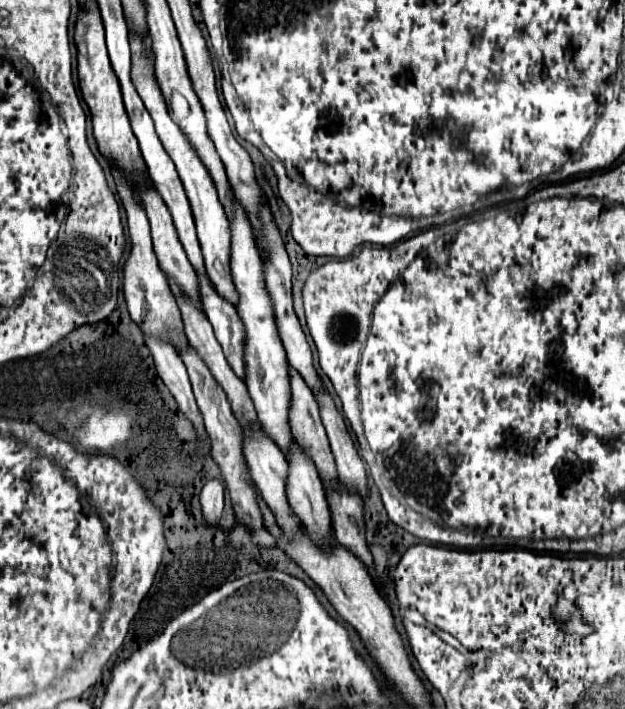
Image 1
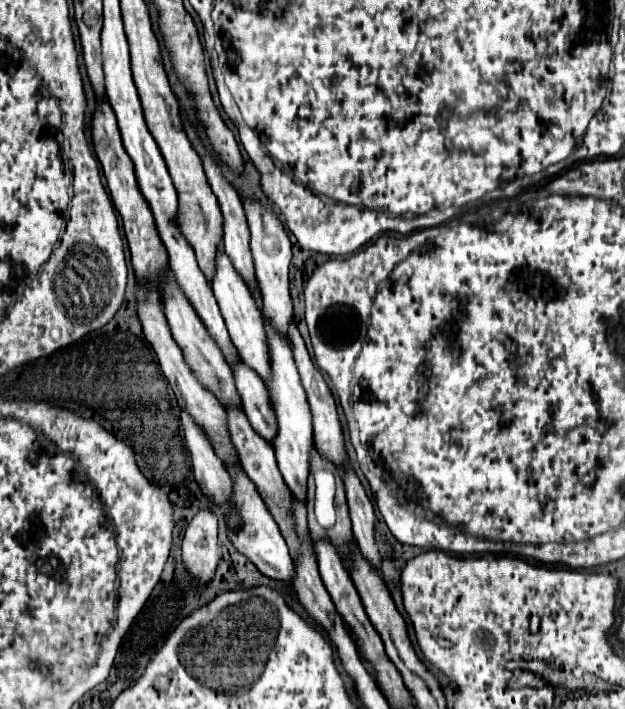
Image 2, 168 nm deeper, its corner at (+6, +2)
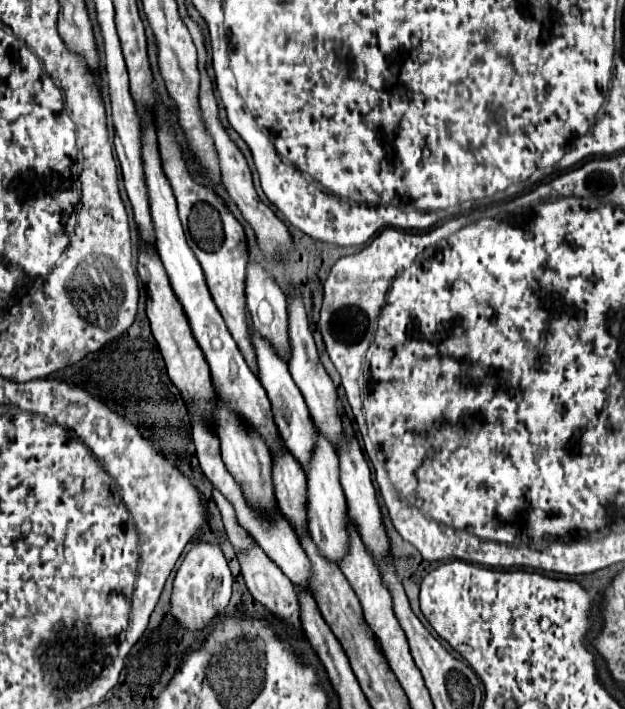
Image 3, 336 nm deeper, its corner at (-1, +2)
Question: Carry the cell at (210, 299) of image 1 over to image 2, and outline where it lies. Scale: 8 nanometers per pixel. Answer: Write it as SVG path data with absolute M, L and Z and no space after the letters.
M236 357L230 369L234 375L236 391L242 399L244 413L248 413L248 421L252 421L252 427L266 441L270 441L276 435L276 417L272 417L272 409L268 409L268 397L264 397L264 381L240 357Z

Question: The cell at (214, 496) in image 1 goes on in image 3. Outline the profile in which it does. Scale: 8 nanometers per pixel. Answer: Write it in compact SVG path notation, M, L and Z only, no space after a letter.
M203 541L195 543L193 549L183 559L173 581L173 591L171 591L173 619L177 621L177 625L181 625L187 631L203 631L215 621L215 617L219 617L225 611L231 597L231 585L233 585L233 577L221 553L221 547Z

